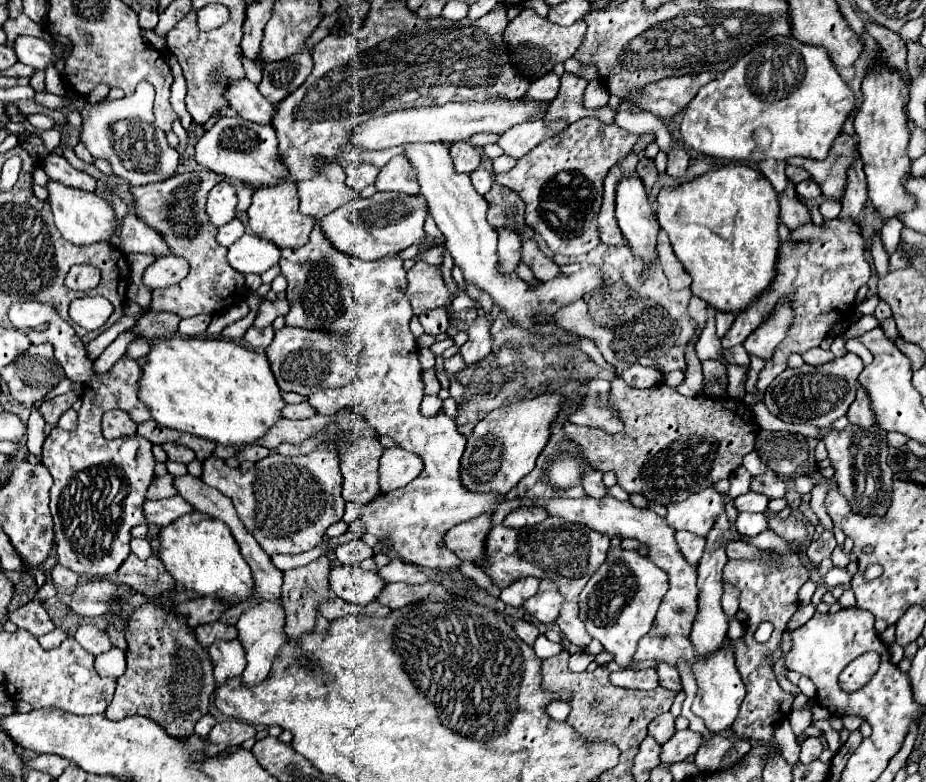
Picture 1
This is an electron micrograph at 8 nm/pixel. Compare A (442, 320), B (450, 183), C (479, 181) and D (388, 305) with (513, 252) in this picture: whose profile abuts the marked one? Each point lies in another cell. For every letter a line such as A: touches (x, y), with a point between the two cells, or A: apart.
A: apart
B: touches (498, 256)
C: apart
D: apart

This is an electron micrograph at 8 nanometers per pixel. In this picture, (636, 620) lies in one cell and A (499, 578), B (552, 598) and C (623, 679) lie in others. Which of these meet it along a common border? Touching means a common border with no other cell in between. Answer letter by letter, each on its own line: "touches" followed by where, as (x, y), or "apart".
A: touches (582, 589)
B: apart
C: touches (638, 669)

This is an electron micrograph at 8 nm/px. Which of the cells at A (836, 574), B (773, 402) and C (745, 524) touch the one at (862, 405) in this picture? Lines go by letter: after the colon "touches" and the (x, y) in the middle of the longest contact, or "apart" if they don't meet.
A: apart
B: touches (854, 399)
C: apart

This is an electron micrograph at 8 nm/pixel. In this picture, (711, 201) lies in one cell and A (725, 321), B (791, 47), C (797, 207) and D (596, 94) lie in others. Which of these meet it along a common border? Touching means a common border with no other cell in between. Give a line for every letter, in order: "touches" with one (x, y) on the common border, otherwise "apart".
A: touches (727, 311)
B: touches (744, 161)
C: touches (779, 207)
D: apart

